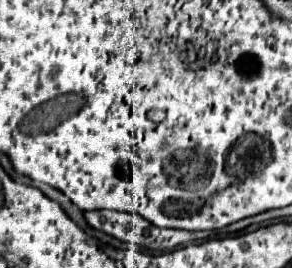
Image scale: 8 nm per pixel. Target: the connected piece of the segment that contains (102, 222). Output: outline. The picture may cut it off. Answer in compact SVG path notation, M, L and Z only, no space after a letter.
M113 210L85 212L85 220L95 230L101 230L117 240L129 242L133 246L149 248L149 250L173 250L179 246L187 246L195 240L209 238L209 232L157 228L137 214L127 214L117 210L115 212Z

